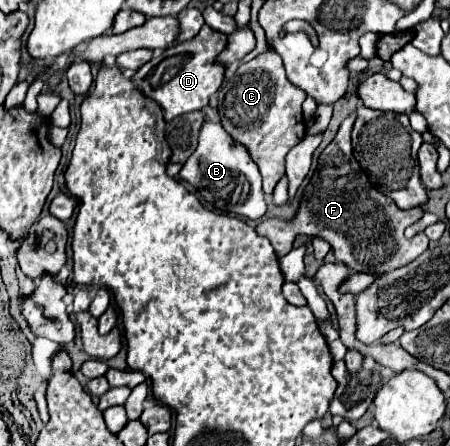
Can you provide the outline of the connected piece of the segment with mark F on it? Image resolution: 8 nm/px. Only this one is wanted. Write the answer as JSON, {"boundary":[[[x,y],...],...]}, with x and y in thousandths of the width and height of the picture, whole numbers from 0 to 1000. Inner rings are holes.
{"boundary":[[[791,251],[764,265],[742,314],[716,341],[698,399],[676,426],[658,489],[649,498],[600,489],[569,507],[569,520],[600,538],[622,578],[651,558],[653,534],[662,525],[684,525],[724,538],[738,552],[747,583],[769,592],[778,605],[849,614],[911,592],[951,556],[956,538],[942,520],[924,525],[916,538],[898,534],[898,511],[924,498],[938,484],[938,471],[889,471],[862,439],[844,435],[831,417],[822,417],[809,381],[787,359],[778,323],[787,269]]]}

